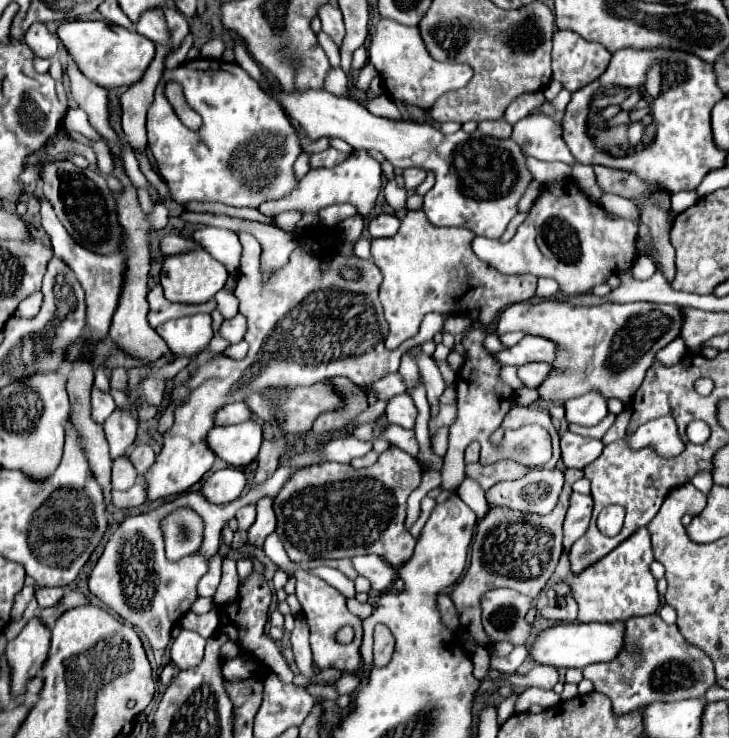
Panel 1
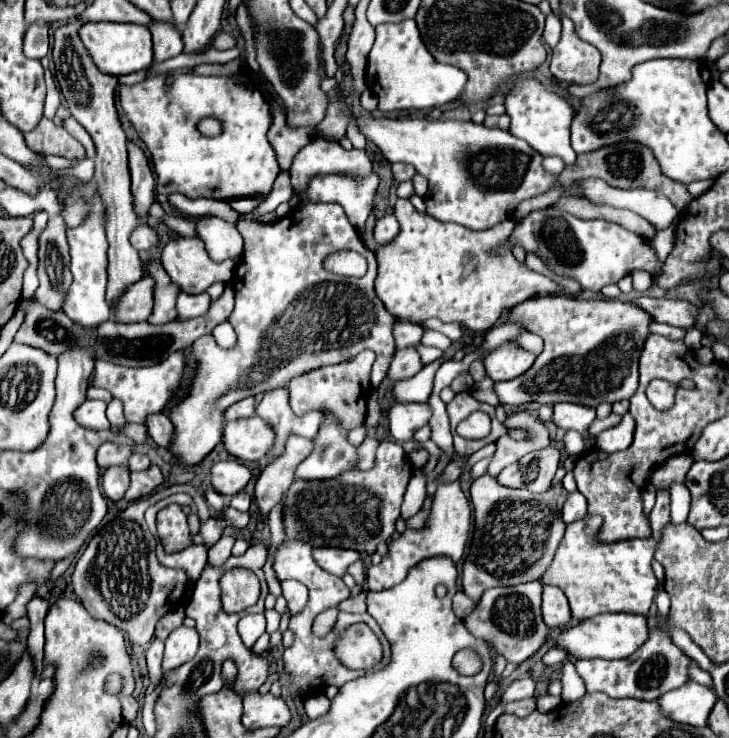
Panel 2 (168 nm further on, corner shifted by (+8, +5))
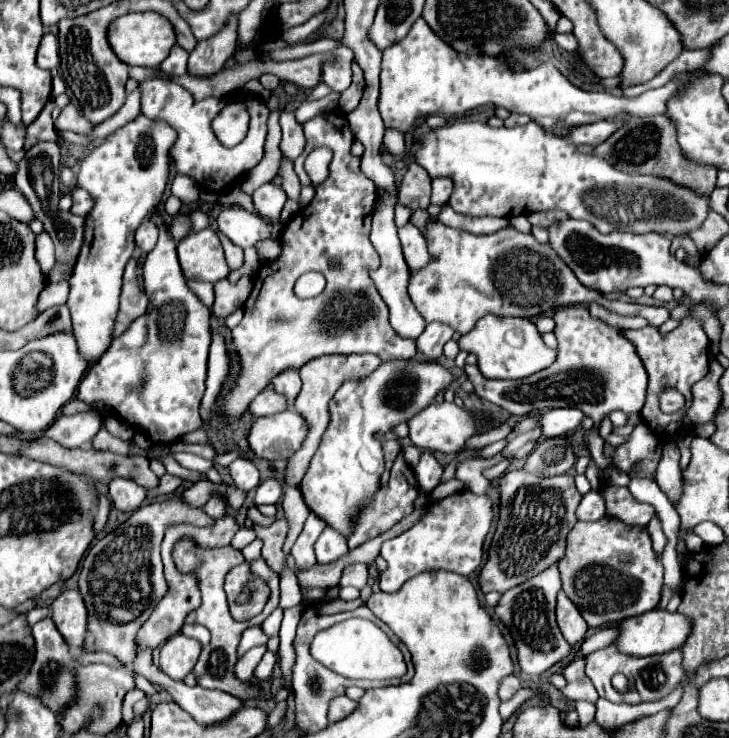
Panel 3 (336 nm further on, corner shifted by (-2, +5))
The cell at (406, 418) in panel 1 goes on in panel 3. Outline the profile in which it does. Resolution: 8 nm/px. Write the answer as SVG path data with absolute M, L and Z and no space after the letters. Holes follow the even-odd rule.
M430 403L426 409L422 409L414 419L408 421L410 427L410 441L418 449L428 449L428 451L440 451L440 453L464 453L466 441L480 433L482 427L490 425L492 417L490 413L482 411L468 411L464 407L458 407L456 403Z

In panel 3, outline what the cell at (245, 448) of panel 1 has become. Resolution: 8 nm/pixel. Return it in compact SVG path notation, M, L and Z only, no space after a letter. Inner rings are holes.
M282 411L268 417L258 417L250 429L248 441L252 451L268 461L290 459L304 443L308 423L296 411Z

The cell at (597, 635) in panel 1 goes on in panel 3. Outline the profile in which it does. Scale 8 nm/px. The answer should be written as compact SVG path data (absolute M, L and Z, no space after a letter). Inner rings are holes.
M652 609L638 617L624 619L620 623L620 635L616 639L616 645L626 655L636 655L636 657L660 655L660 653L668 653L672 649L680 649L686 643L690 631L692 631L692 621L684 619L684 615L670 613L666 609Z

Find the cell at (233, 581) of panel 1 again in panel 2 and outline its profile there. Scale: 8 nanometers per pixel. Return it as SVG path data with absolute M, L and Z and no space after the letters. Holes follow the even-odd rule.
M222 537L210 551L208 551L208 563L210 565L222 565L230 557L230 549L234 545L234 537Z

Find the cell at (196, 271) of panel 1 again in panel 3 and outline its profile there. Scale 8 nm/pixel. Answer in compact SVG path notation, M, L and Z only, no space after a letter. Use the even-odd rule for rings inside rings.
M202 229L182 239L178 243L178 259L186 279L214 283L230 273L218 233L214 229Z

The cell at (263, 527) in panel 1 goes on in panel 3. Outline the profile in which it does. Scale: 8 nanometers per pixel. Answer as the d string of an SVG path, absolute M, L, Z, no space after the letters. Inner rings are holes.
M364 353L364 355L328 355L328 357L316 357L312 361L308 361L308 365L302 365L300 367L300 379L302 379L302 389L296 397L296 411L308 421L310 425L310 431L308 431L308 437L305 438L304 443L300 447L300 451L296 451L290 459L288 459L288 471L286 471L286 485L288 487L298 487L306 469L308 469L308 463L312 459L312 455L316 453L322 435L328 427L328 421L330 421L330 413L328 413L328 403L332 399L332 395L336 393L336 389L346 381L346 379L354 379L354 377L364 377L364 375L370 375L376 365L380 365L380 357L378 355L372 355L372 353Z

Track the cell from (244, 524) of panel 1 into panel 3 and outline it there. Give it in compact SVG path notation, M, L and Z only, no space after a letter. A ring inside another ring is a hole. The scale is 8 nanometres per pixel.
M266 479L258 485L256 495L254 495L254 505L262 503L278 503L278 499L284 493L284 485L280 479Z

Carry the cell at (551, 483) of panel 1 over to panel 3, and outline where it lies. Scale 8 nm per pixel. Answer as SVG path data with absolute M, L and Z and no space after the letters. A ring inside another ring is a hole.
M566 437L544 439L526 459L524 469L540 477L564 475L576 463L574 449Z

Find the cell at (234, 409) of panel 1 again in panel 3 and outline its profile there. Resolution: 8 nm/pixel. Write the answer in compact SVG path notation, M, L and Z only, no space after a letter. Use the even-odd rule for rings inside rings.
M266 387L264 391L260 391L256 395L256 399L250 403L250 413L254 417L262 417L262 415L274 415L288 409L288 401L282 393L276 393L272 387Z

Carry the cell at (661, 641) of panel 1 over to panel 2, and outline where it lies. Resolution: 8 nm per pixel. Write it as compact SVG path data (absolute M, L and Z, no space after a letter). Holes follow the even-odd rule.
M648 617L648 621L654 621L654 625L650 625L650 637L646 639L646 643L630 657L620 659L620 661L606 661L606 659L578 659L576 671L578 675L584 679L586 689L592 691L602 691L608 697L620 699L620 697L634 697L634 699L648 699L648 701L656 701L658 697L662 697L664 693L678 689L682 685L686 685L690 681L688 675L688 667L692 663L692 659L678 649L672 639L658 627L656 617Z

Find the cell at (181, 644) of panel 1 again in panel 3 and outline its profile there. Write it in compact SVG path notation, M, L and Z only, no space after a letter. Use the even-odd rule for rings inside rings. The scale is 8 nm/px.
M182 633L170 637L160 651L160 669L174 681L182 681L196 665L200 655L200 643Z

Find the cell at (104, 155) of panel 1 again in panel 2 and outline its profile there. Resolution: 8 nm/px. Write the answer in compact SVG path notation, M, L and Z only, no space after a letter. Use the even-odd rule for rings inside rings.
M66 119L64 121L64 129L72 135L72 137L76 137L82 145L84 145L84 149L86 149L86 155L88 155L88 159L94 159L94 143L92 143L92 139L90 139L90 135L86 133L86 129L76 121L76 119Z

